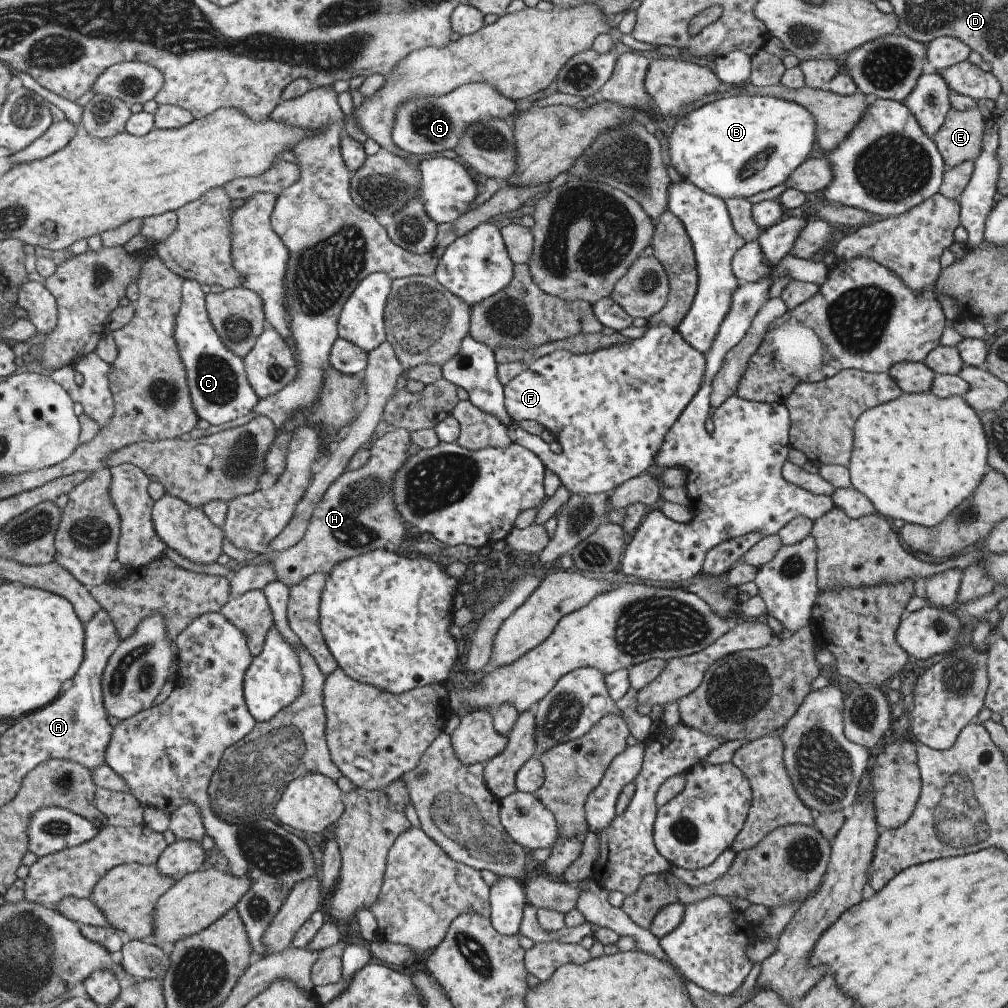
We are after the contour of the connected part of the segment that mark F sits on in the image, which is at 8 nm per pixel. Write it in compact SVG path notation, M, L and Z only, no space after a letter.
M647 325L647 331L638 339L631 339L625 344L606 349L597 349L595 352L584 355L574 355L564 349L554 350L548 355L532 360L523 372L517 373L503 389L503 406L505 412L512 418L513 422L521 422L522 420L538 422L545 430L548 430L554 440L561 447L561 456L563 456L563 464L561 466L544 466L547 471L551 471L560 480L560 484L565 486L571 494L582 493L606 493L609 494L617 485L629 480L630 478L639 476L650 470L653 466L652 460L656 455L665 433L669 427L677 420L681 411L689 404L689 401L699 390L700 384L703 382L704 373L704 356L691 348L682 338L681 335L667 325Z

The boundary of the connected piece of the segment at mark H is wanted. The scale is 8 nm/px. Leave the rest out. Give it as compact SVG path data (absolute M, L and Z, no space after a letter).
M395 428L392 432L388 432L380 438L373 438L368 443L370 453L365 464L354 471L345 470L331 482L323 493L323 496L321 496L313 507L303 536L293 546L284 551L271 551L259 554L259 556L254 557L247 563L238 563L239 568L243 565L252 565L261 561L267 561L274 566L276 580L281 581L289 588L295 586L301 579L305 579L313 573L326 575L335 564L351 558L351 556L363 554L376 548L395 551L399 541L402 540L406 525L393 506L390 488L392 485L392 474L400 467L405 457L411 452L410 434L410 431Z

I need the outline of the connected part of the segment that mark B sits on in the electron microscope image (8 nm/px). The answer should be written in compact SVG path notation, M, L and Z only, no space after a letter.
M733 95L732 97L723 97L723 99L703 104L683 114L683 116L676 120L667 141L668 163L673 166L675 172L682 178L681 180L690 182L693 186L696 186L703 192L709 193L711 196L724 201L733 197L746 199L749 196L753 196L753 194L757 194L757 192L763 192L763 190L769 190L773 186L782 184L791 171L794 171L809 155L812 155L817 150L814 140L815 131L813 117L801 105L793 102L759 95Z

